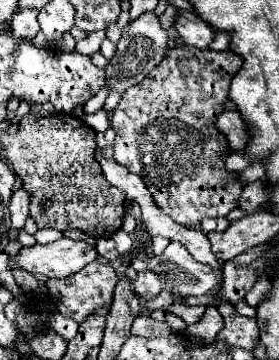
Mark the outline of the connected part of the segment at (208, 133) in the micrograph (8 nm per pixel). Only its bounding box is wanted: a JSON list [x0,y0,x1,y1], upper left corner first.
[110,45,246,227]

